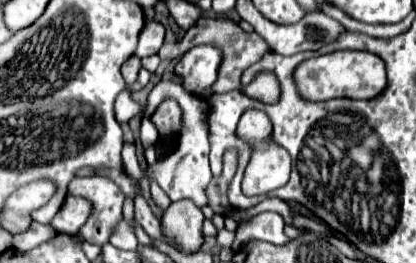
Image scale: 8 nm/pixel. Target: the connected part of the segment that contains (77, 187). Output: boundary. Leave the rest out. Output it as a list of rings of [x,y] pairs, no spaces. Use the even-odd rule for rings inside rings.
[[[77,177],[69,185],[69,193],[87,199],[93,205],[91,217],[81,227],[79,235],[95,245],[107,243],[113,227],[121,221],[121,207],[125,201],[121,189],[105,177]]]

